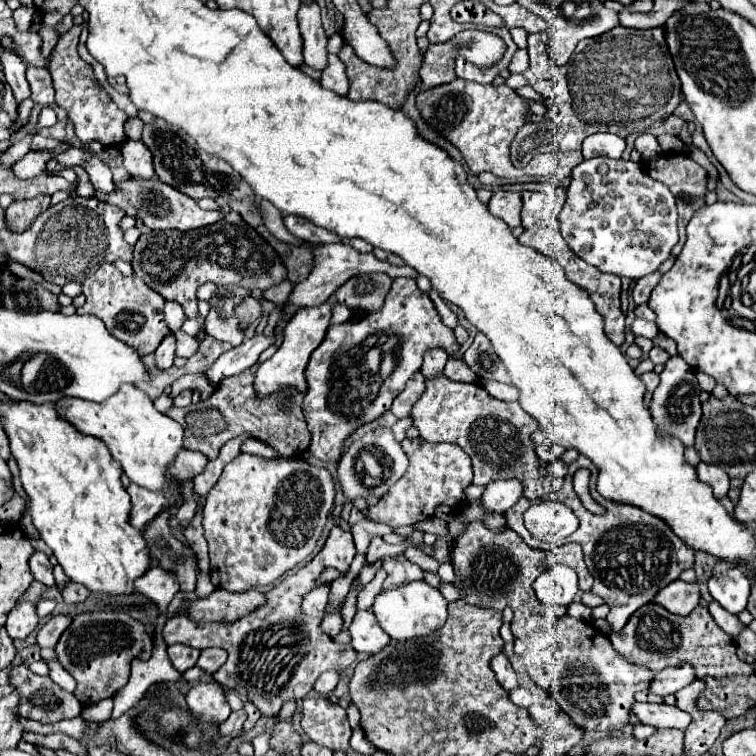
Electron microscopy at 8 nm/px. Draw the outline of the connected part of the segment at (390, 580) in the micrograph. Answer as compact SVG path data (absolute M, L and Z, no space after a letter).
M398 556L398 558L386 558L384 562L384 570L388 572L388 578L384 580L384 588L382 590L392 590L392 588L400 588L412 580L422 580L424 572L422 568L418 568L416 564L410 564L406 560L406 556Z

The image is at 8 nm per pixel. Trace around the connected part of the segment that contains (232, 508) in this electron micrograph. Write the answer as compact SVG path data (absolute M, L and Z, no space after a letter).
M240 454L222 472L218 484L210 490L204 504L204 532L210 546L210 576L216 588L228 592L246 592L254 586L266 586L284 572L308 560L324 530L326 518L334 506L334 480L326 468L316 468L300 458L264 460L252 454Z

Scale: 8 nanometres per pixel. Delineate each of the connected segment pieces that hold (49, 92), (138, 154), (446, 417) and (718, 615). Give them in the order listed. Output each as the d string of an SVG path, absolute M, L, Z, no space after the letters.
M28 66L26 69L26 78L32 88L32 100L42 106L54 104L54 86L50 80L50 72L46 68L36 68Z
M126 140L124 146L120 148L126 172L130 176L142 176L142 178L154 178L154 168L152 168L152 156L150 150L136 140Z
M444 374L434 380L426 380L426 392L412 408L414 426L420 430L420 438L426 442L450 442L460 446L470 458L474 468L474 484L490 484L498 478L518 478L524 484L524 496L528 500L542 500L552 492L552 474L548 472L548 464L540 460L534 452L534 442L530 434L538 428L538 424L520 408L518 402L500 402L492 398L480 384L464 384L450 382Z
M712 600L712 602L708 604L708 610L710 610L712 618L716 620L716 624L718 624L726 634L730 634L732 638L736 638L740 630L744 630L744 626L740 624L738 616L730 616L722 606L718 606L718 602Z

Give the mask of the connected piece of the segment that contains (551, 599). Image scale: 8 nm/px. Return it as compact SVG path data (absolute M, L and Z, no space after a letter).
M556 564L536 578L536 598L544 606L568 606L578 592L578 576L570 566Z

